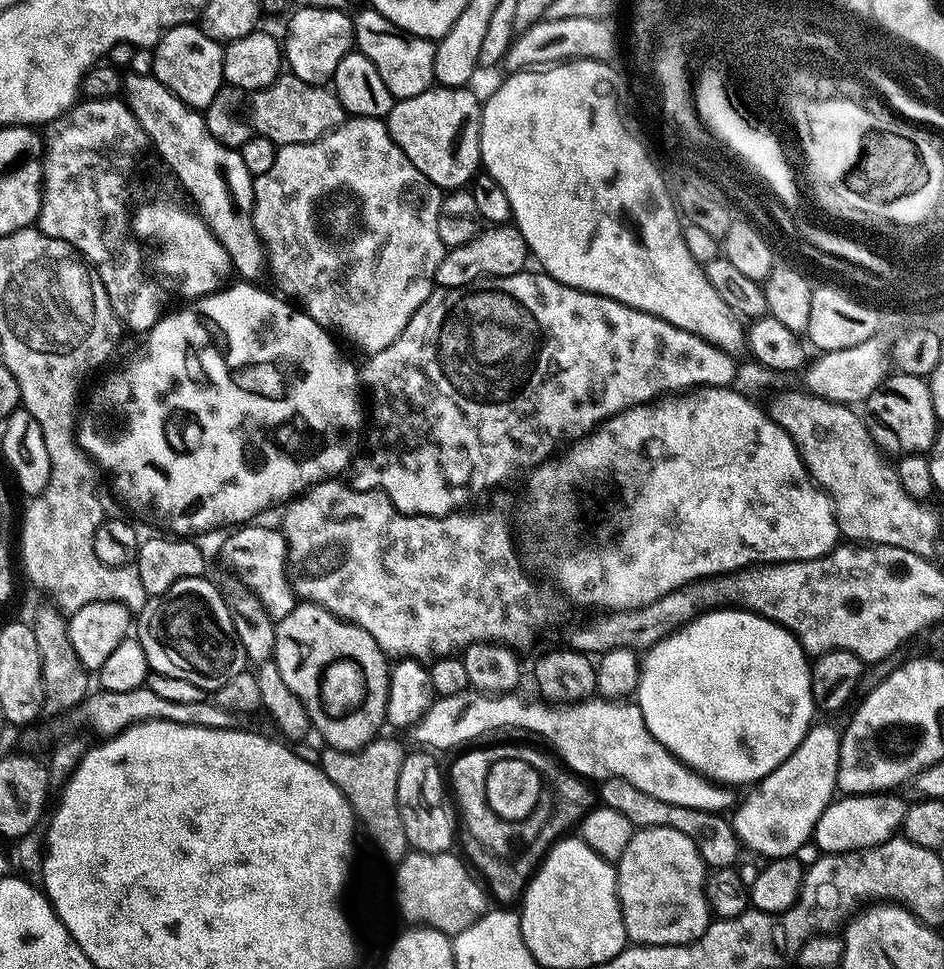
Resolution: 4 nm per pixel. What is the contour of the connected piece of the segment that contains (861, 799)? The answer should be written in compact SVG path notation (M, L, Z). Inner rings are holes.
M861 794L859 796L841 795L833 799L832 803L822 810L822 814L816 823L816 829L812 831L812 840L820 848L821 853L857 852L863 848L873 848L879 844L885 844L903 829L904 815L908 804L900 802L894 794Z

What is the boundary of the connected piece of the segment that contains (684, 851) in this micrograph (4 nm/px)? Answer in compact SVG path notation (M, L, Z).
M654 826L653 828L636 828L630 838L630 843L626 845L626 850L622 850L622 858L615 861L616 870L616 893L620 899L620 909L622 910L622 918L626 926L626 934L629 941L634 944L649 944L650 946L674 946L675 944L689 944L694 942L702 935L708 925L712 923L714 917L712 907L708 905L708 878L710 869L704 863L702 854L698 850L698 846L686 834L682 834L682 830L674 830L666 826Z

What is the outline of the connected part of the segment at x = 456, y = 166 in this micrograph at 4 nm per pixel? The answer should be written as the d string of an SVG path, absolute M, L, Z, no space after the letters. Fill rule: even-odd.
M433 86L422 94L414 94L414 98L396 100L392 109L388 111L386 123L388 133L394 138L394 142L430 178L430 182L441 190L460 190L471 185L477 175L480 163L480 113L482 111L481 97L472 93L471 87L446 88Z

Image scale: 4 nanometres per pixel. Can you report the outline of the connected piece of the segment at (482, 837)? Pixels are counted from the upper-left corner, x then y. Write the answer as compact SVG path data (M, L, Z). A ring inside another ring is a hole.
M472 746L467 750L461 751L456 761L452 764L452 769L447 769L446 784L450 789L450 800L454 805L455 815L458 817L459 827L473 840L476 844L481 844L492 858L508 858L513 855L512 836L516 836L516 832L512 832L510 820L503 820L498 814L494 814L494 810L490 810L490 802L486 798L486 774L490 770L493 757L488 756L487 747L476 748L480 746Z

